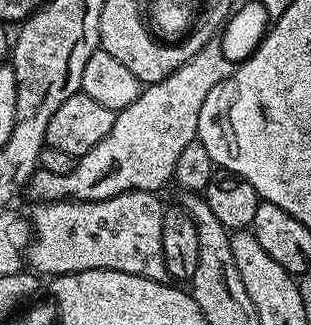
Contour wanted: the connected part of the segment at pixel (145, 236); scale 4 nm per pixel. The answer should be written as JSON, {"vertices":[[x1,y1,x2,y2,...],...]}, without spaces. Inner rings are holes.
{"vertices":[[130,189,103,201,47,201,35,204,28,250,29,268,38,275,111,269,153,281,166,281,168,274,162,254,164,205,158,199,155,194]]}

